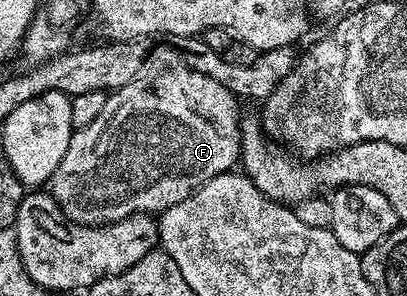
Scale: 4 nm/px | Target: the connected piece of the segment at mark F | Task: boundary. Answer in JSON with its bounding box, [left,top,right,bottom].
[49,48,243,226]

